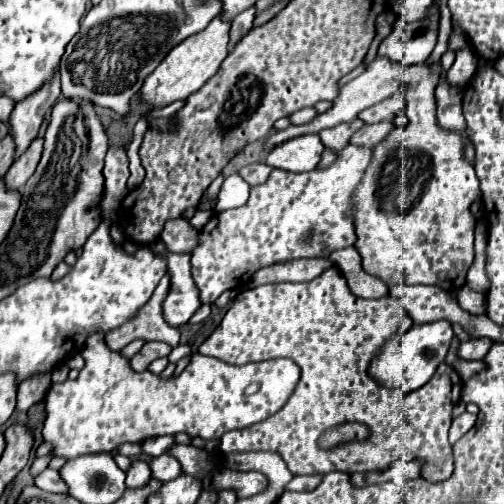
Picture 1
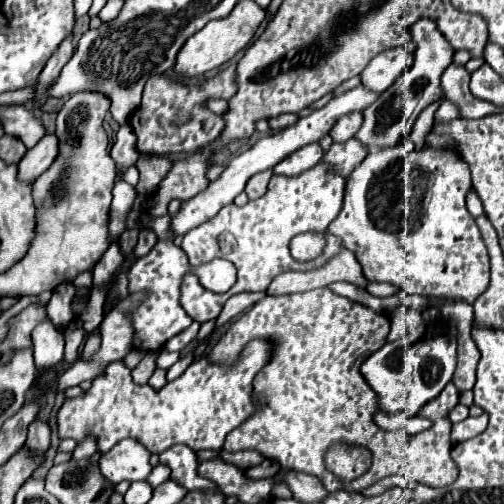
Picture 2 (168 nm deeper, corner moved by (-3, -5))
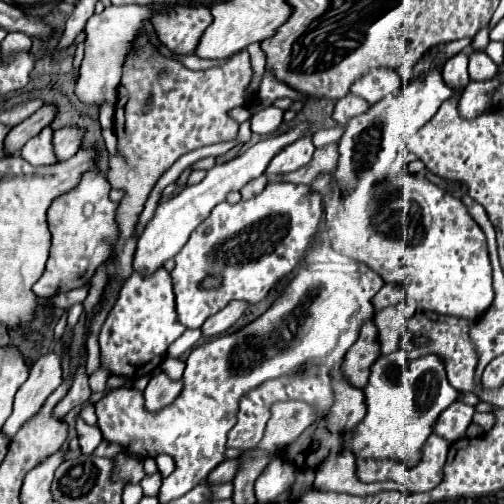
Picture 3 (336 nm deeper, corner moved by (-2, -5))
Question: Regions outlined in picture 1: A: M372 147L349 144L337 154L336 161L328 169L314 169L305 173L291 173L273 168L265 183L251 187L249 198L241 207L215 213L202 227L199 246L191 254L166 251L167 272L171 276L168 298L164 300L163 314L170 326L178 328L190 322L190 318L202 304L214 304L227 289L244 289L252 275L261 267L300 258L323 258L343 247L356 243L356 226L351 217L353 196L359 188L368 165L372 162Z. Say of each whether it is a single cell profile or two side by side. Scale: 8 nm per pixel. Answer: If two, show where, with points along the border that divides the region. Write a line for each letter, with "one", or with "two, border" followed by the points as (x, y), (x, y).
A: two, border (191, 254), (191, 274), (198, 287), (199, 299), (202, 303)

